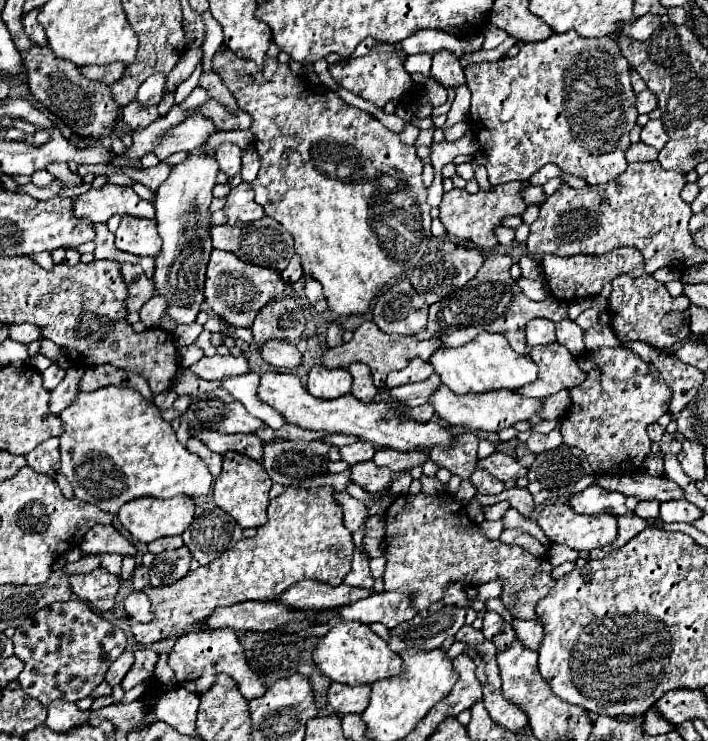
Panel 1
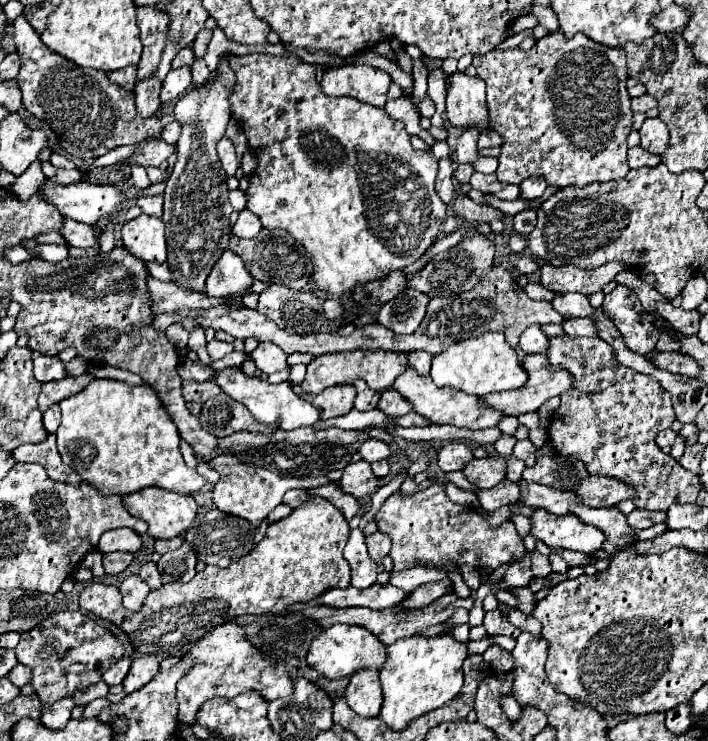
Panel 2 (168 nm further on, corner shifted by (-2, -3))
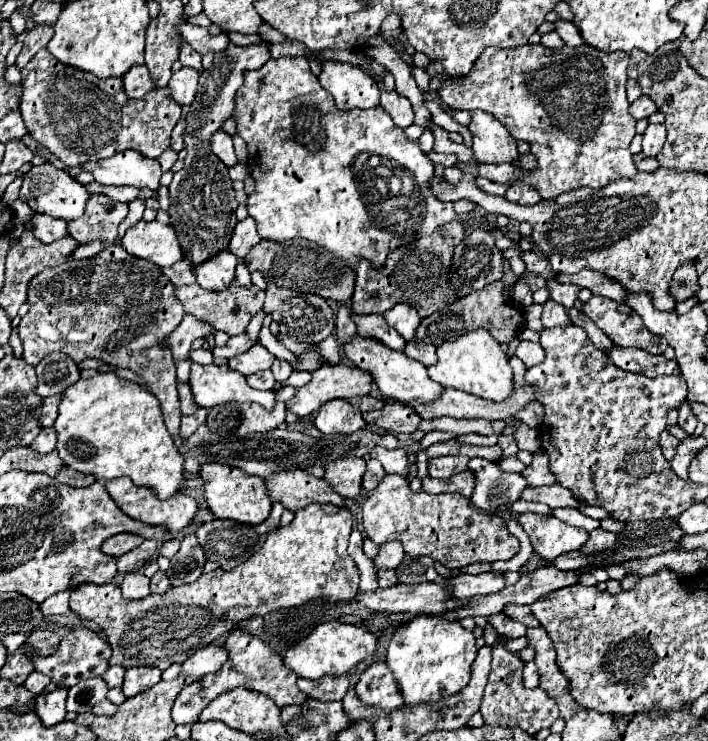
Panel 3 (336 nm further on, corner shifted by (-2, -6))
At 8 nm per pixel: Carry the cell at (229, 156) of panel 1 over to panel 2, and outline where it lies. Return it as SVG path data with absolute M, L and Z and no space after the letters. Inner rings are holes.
M222 137L218 141L218 157L222 161L226 175L234 175L236 169L238 169L238 159L236 159L236 153L234 153L234 145L228 137Z

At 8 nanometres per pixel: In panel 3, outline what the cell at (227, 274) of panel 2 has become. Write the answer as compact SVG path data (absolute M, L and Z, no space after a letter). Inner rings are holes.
M224 250L220 254L216 254L216 258L210 258L208 262L196 266L194 274L196 274L198 284L204 290L220 292L220 290L226 290L232 284L236 264L238 264L238 258L232 252Z

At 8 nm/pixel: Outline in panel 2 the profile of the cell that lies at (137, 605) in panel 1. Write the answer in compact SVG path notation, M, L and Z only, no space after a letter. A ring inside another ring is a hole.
M130 575L120 583L120 595L124 599L124 607L130 611L138 611L150 593L150 587L140 579L140 575Z

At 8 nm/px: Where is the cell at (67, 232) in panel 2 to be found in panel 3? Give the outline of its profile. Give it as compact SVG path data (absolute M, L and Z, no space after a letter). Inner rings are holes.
M34 214L34 236L40 242L56 242L68 236L68 222L60 218L52 218L48 214Z

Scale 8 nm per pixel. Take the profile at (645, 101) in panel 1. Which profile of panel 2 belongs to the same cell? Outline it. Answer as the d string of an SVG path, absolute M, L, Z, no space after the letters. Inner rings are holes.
M640 95L640 97L632 99L632 111L634 113L646 113L652 107L656 107L656 99L652 99L650 95Z

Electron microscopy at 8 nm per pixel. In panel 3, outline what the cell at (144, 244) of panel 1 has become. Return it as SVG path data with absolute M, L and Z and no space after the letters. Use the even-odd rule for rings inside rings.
M140 220L132 228L128 228L122 238L122 246L128 254L136 254L136 258L150 260L160 268L172 266L174 262L182 260L180 244L172 226L164 226L156 220Z

